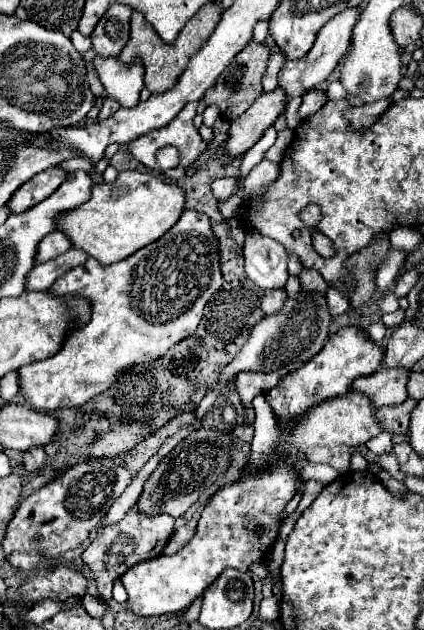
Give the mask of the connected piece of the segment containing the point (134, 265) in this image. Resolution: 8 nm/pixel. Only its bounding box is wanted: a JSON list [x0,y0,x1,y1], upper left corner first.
[20,209,222,411]

